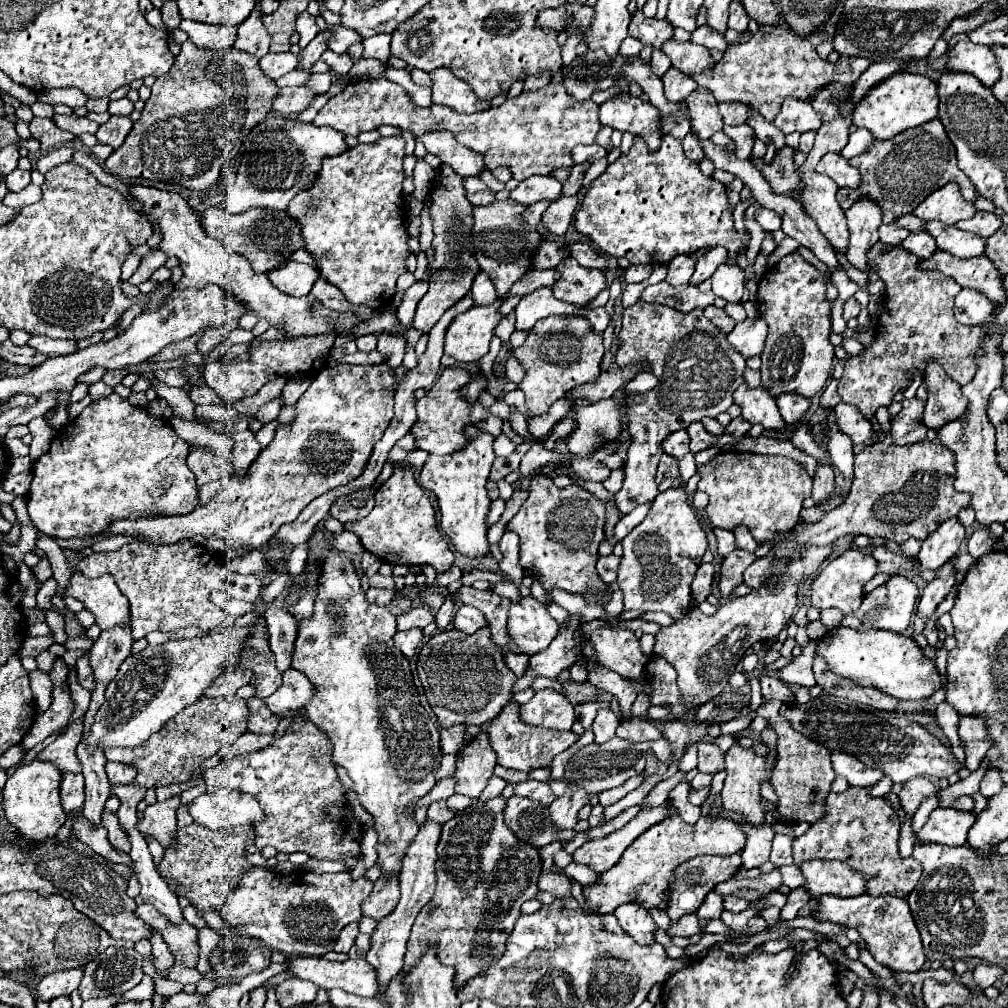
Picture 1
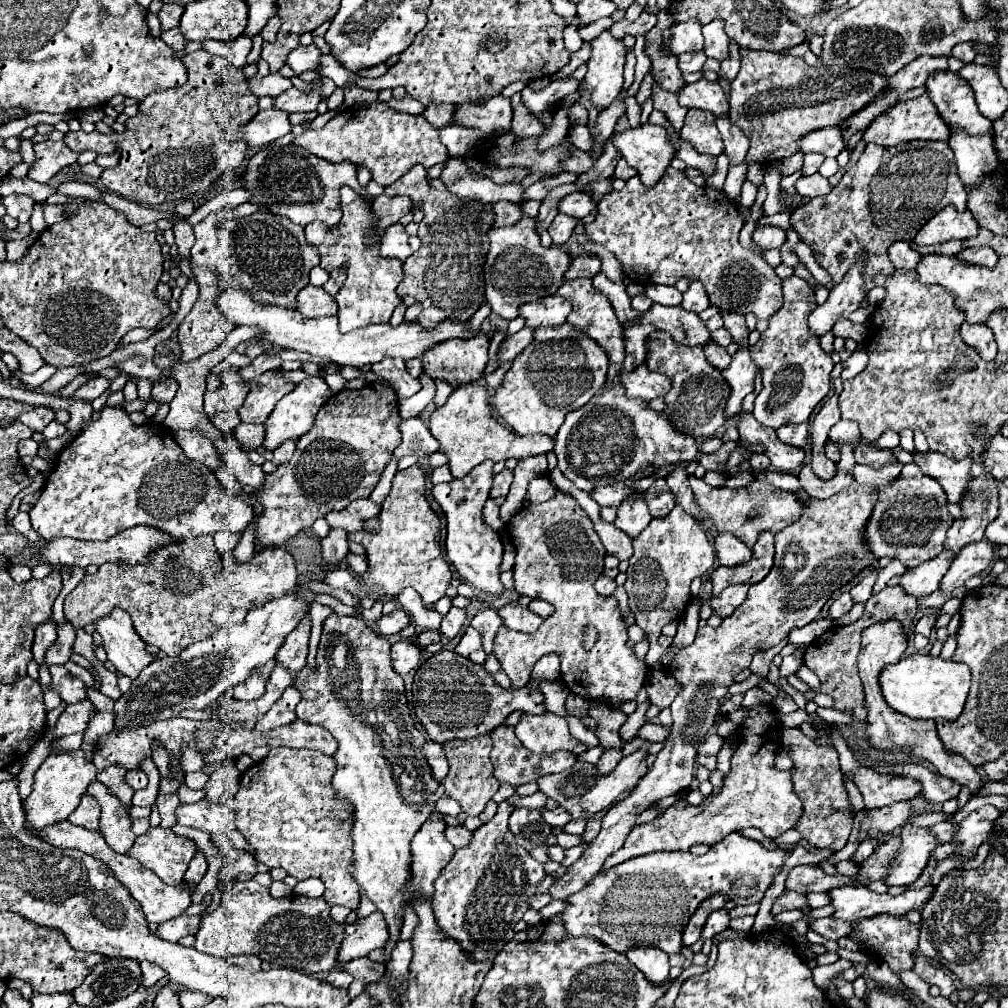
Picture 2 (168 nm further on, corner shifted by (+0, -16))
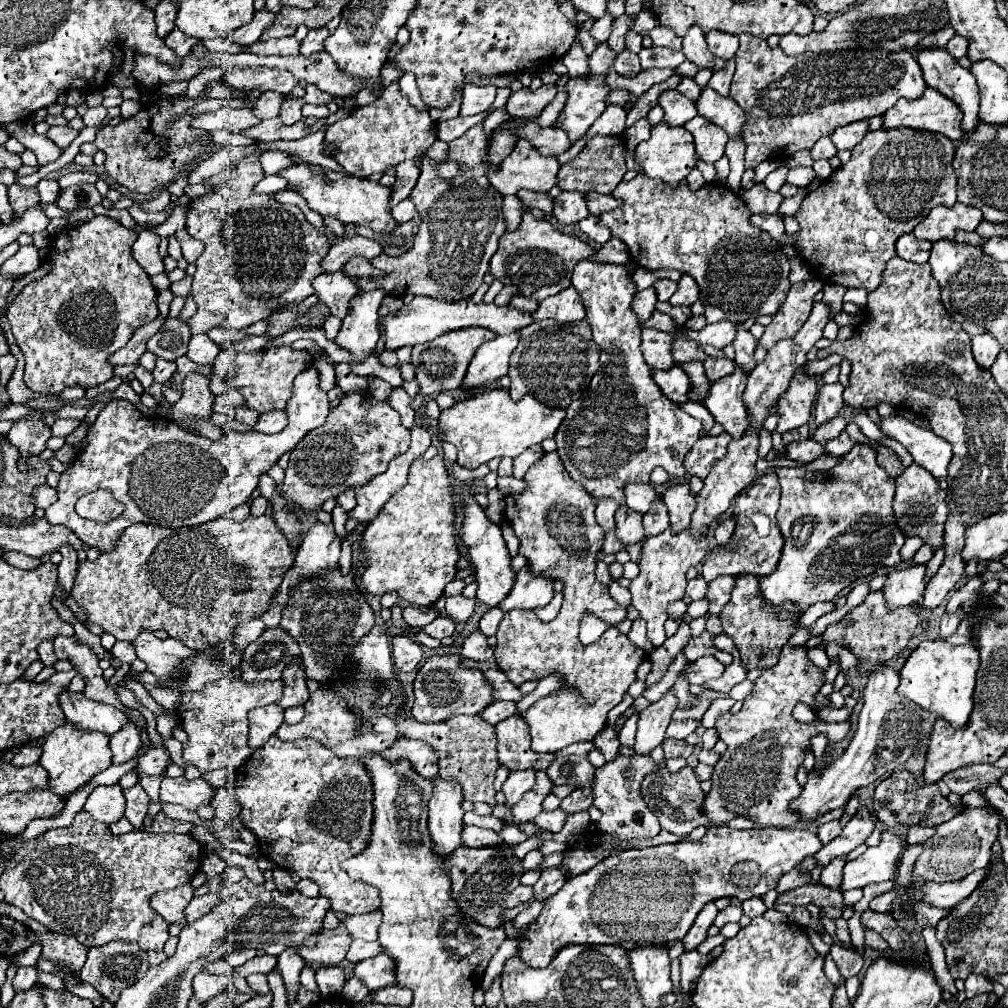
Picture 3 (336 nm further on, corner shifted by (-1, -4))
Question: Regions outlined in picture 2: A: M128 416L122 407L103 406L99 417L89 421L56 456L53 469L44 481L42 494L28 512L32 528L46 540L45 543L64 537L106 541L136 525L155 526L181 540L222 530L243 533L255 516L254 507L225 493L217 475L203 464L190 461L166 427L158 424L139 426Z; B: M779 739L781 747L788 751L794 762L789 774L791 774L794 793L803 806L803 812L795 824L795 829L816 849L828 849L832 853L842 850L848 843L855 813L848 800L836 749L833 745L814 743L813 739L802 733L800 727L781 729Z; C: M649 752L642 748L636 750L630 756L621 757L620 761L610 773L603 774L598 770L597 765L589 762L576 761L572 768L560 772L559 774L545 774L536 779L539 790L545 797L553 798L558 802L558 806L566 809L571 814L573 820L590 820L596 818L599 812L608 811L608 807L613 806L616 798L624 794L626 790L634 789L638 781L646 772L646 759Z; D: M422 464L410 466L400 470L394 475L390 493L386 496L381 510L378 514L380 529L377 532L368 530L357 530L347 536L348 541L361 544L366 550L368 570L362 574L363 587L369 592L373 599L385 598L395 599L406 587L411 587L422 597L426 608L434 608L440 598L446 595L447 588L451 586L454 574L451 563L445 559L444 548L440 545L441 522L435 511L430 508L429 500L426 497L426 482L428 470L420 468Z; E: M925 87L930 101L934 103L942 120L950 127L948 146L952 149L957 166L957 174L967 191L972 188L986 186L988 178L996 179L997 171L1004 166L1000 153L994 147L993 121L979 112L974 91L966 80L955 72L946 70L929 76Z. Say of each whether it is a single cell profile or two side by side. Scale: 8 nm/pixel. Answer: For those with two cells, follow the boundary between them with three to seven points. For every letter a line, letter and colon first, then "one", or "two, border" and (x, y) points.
A: one
B: one
C: one
D: one
E: one

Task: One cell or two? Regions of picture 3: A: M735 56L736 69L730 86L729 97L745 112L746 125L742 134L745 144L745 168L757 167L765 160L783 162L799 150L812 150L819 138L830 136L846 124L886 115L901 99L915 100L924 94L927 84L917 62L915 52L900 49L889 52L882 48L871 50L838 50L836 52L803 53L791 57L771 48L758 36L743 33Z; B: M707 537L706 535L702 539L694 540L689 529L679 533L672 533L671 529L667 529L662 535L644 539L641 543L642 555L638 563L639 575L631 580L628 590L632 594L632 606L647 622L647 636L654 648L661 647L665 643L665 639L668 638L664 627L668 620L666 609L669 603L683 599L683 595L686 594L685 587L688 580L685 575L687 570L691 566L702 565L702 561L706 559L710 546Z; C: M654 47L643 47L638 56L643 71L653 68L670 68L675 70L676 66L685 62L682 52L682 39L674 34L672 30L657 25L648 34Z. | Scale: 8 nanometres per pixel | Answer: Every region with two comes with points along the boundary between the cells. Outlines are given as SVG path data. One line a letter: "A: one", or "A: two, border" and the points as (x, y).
A: one
B: one
C: two, border (654, 47), (667, 46), (681, 51)

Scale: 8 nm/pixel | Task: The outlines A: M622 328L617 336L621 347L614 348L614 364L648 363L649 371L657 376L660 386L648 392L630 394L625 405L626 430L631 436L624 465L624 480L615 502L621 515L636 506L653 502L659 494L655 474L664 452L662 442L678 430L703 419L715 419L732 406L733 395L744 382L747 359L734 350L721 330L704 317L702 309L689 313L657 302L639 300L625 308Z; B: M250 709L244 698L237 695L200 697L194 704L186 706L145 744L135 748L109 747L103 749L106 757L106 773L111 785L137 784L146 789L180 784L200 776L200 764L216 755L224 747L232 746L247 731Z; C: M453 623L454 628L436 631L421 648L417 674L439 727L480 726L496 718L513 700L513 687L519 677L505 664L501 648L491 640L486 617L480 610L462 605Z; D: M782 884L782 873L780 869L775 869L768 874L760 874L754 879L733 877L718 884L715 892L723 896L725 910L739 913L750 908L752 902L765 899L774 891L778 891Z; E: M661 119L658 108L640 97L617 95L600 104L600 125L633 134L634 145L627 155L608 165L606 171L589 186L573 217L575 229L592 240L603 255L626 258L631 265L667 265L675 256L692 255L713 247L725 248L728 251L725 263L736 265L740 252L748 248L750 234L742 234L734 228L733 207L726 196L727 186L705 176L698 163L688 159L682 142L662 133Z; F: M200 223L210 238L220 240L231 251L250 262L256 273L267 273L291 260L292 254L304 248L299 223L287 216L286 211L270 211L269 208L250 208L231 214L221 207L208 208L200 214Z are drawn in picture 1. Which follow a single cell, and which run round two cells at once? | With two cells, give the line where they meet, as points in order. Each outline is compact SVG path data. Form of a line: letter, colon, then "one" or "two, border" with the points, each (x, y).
A: one
B: two, border (107, 761), (129, 763), (133, 766), (137, 770), (132, 780), (133, 782)
C: two, border (486, 627), (481, 627), (471, 634), (466, 634), (460, 629), (454, 628)
D: two, border (723, 897), (730, 894), (741, 897), (750, 903)
E: two, border (663, 134), (659, 147), (654, 151), (646, 146), (640, 136), (635, 137)
F: one

